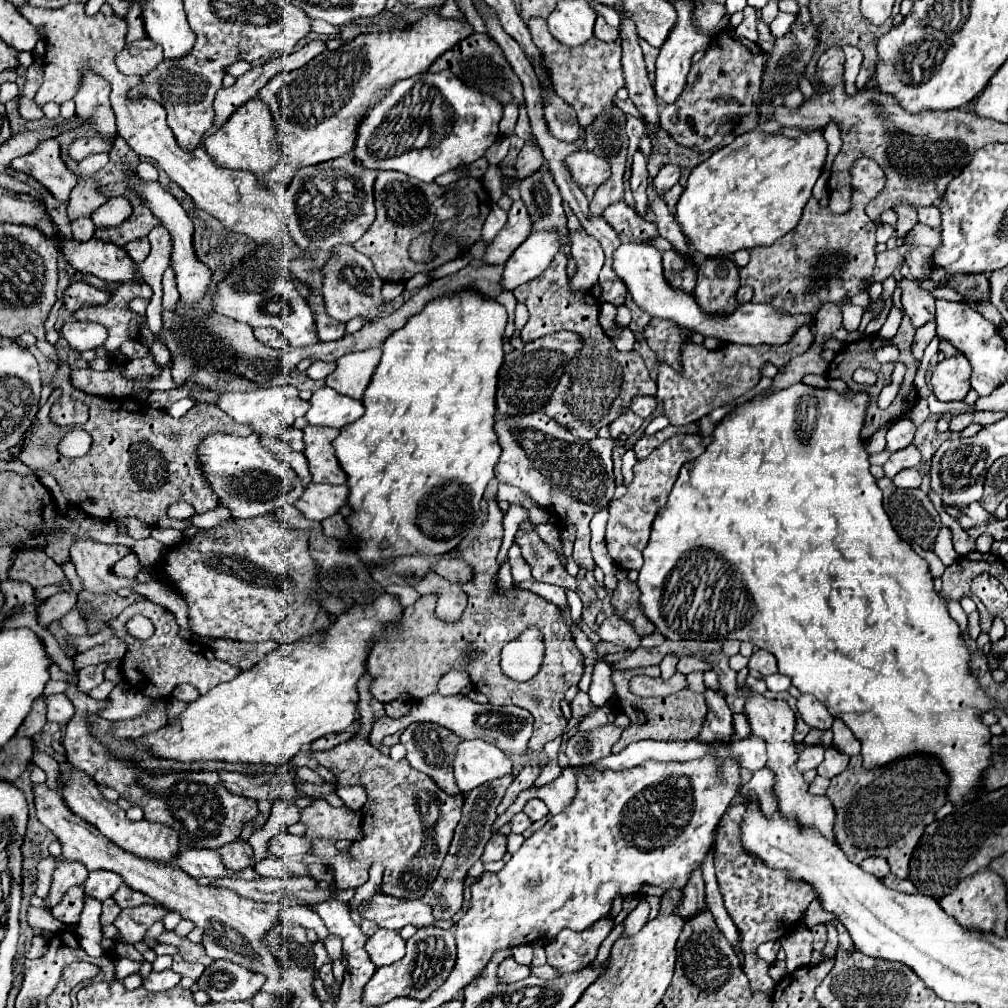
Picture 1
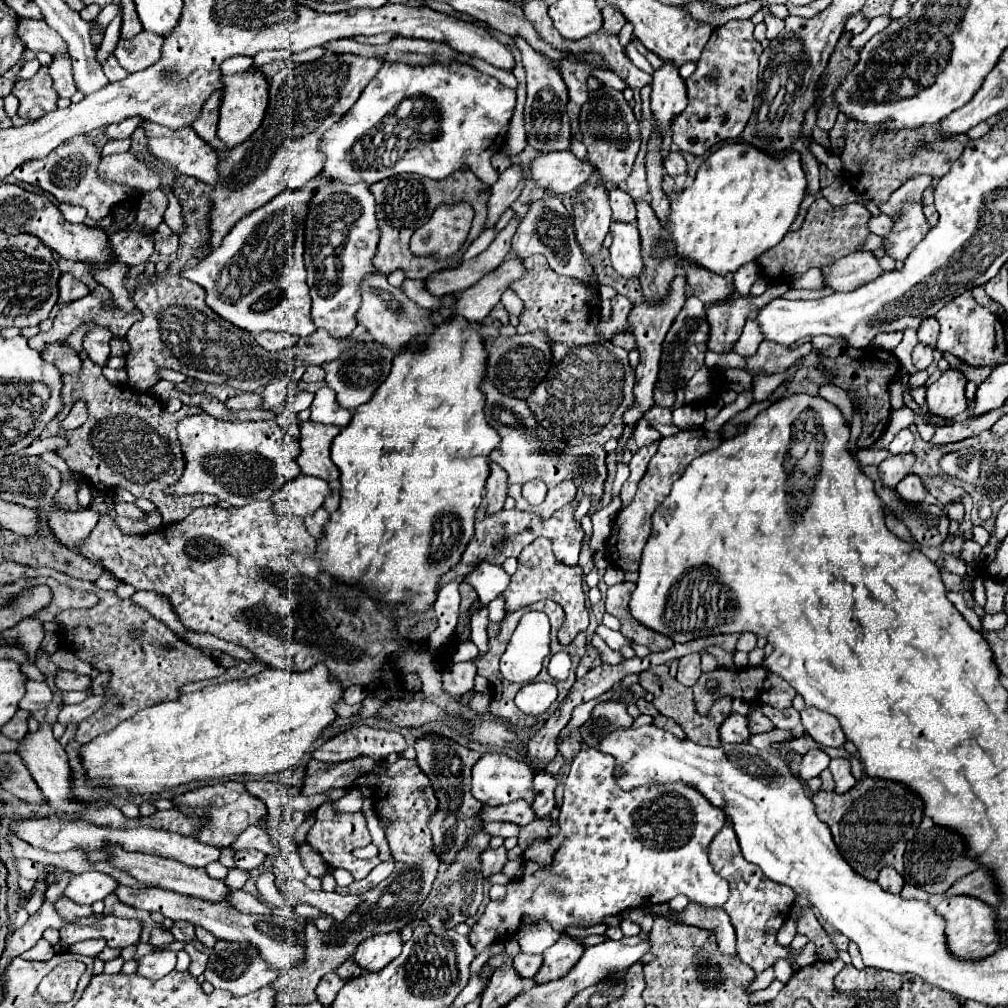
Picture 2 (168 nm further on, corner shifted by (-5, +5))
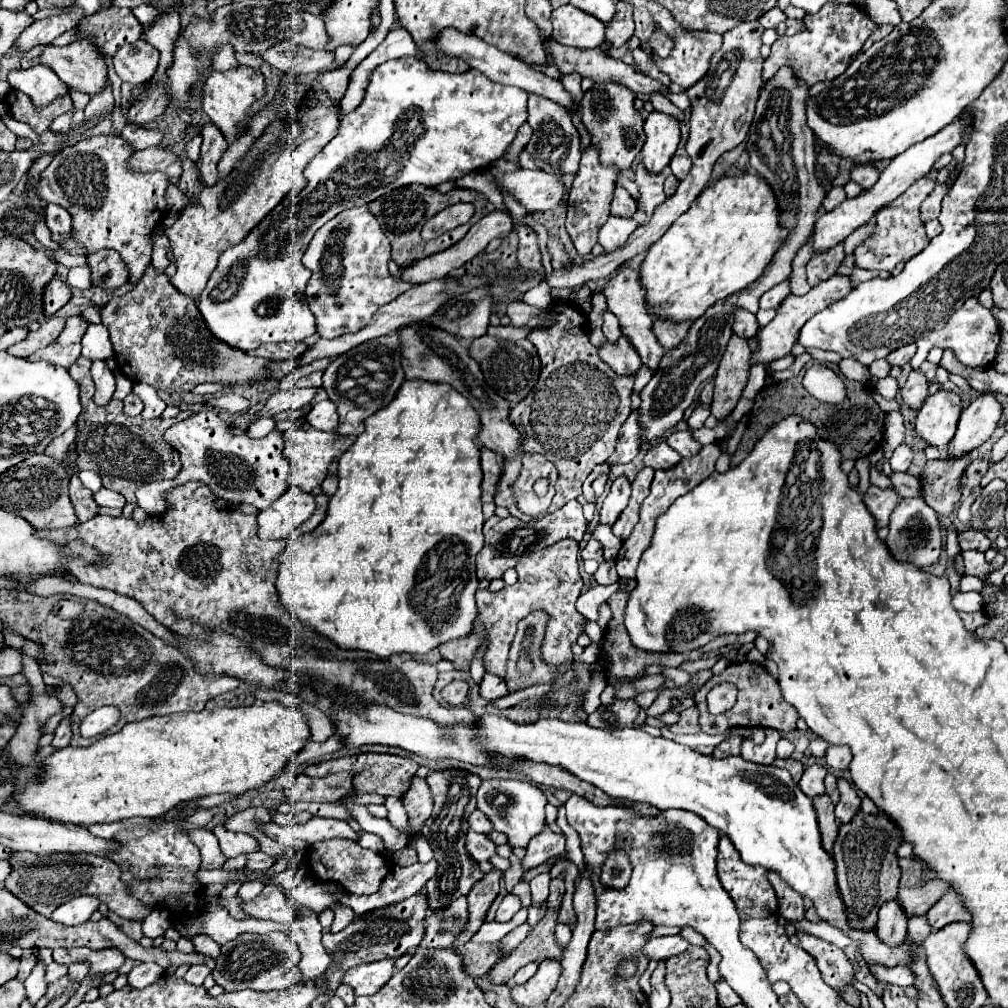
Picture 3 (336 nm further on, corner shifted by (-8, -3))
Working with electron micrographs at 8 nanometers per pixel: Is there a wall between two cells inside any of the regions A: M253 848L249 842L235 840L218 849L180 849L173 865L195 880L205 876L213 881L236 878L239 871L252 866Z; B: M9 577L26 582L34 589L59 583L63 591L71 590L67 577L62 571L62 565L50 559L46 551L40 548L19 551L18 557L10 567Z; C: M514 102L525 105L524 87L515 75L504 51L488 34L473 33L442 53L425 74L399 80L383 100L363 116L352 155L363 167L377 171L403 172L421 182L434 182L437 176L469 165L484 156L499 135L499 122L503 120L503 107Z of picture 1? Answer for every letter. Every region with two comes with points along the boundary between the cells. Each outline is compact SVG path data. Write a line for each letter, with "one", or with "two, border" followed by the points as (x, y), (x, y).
A: two, border (217, 849), (216, 851), (221, 861), (232, 870), (238, 871)
B: one
C: two, border (429, 71), (449, 70), (471, 87), (492, 96), (504, 105)

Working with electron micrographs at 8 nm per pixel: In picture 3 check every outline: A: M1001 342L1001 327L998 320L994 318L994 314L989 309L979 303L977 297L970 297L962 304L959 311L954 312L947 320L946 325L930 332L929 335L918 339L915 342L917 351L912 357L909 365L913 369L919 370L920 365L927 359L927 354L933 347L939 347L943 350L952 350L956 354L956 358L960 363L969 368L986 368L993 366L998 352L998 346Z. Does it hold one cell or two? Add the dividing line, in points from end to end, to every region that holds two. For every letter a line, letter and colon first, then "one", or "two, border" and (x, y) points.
A: one

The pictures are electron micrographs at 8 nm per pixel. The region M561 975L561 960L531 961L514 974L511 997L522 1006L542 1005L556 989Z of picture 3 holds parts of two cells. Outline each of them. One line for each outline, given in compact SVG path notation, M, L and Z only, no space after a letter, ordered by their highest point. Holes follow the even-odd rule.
M543 959L530 980L523 985L511 985L511 997L522 1006L542 1005L556 989L561 975L561 960Z
M531 961L530 963L527 963L527 965L524 965L524 967L516 971L516 974L514 974L514 978L512 980L512 984L523 985L526 983L526 981L530 980L533 975L535 975L538 967L539 962Z

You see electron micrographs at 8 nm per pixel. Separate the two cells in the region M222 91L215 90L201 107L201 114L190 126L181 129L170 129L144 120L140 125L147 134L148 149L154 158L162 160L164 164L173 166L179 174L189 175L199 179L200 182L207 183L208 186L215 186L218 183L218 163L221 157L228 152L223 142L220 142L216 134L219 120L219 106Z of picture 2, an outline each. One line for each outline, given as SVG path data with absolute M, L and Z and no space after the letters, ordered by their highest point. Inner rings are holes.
M219 89L215 90L213 94L203 102L201 114L190 126L205 143L209 144L211 148L214 148L214 151L218 152L220 157L223 157L228 150L223 142L220 142L216 134L221 96L222 91Z
M144 120L140 127L146 131L148 149L154 158L173 166L179 174L192 176L195 180L199 179L200 182L207 183L208 186L215 186L218 183L218 163L221 157L218 152L214 151L214 148L197 135L191 126L176 130Z

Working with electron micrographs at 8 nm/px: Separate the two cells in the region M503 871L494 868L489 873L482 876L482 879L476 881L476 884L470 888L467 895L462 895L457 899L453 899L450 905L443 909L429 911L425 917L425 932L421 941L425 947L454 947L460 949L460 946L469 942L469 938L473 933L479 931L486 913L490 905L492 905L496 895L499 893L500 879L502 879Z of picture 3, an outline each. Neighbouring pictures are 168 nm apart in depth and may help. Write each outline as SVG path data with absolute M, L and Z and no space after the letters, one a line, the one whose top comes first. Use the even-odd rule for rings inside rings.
M494 868L489 873L482 876L482 879L476 881L476 884L470 888L467 893L469 922L465 930L458 935L452 947L460 949L460 946L469 942L473 933L479 931L490 905L492 905L496 895L499 893L500 879L503 871Z
M467 895L453 899L443 909L429 911L425 917L425 932L421 941L425 947L448 948L465 930L469 922Z

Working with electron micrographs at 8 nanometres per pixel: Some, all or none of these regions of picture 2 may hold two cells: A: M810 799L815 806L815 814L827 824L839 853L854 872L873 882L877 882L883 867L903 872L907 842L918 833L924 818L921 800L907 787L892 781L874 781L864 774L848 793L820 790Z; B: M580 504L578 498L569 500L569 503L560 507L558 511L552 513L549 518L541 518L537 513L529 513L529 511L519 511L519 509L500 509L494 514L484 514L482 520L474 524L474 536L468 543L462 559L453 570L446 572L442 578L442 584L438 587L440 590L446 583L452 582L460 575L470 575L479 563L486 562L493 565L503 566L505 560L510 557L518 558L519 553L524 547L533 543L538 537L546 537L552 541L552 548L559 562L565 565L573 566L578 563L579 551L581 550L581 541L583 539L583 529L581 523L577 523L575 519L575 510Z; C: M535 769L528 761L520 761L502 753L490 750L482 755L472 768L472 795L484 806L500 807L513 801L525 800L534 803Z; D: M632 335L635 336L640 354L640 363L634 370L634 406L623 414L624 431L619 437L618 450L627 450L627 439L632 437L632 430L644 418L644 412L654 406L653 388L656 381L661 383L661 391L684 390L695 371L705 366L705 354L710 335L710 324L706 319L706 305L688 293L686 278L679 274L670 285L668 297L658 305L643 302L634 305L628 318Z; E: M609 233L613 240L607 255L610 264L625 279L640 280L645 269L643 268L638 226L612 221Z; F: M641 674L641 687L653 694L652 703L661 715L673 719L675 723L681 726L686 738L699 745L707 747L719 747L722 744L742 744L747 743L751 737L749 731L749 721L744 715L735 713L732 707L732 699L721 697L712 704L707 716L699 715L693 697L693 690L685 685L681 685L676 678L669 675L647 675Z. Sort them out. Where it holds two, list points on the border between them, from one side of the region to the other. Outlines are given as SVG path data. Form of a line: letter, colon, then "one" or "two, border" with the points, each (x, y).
A: one
B: one
C: one
D: two, border (687, 292), (681, 308), (672, 320), (662, 340), (657, 380)
E: one
F: two, border (734, 712), (719, 725), (718, 732), (722, 743)

